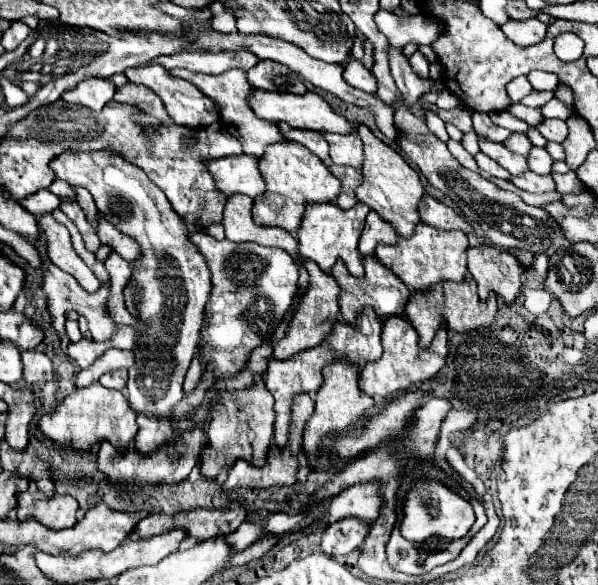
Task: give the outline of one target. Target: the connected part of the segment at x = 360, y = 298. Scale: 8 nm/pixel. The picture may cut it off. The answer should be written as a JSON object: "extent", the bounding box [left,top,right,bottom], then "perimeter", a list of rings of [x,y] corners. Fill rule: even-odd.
{"extent":[333,255,411,325],"perimeter":[[[369,255],[369,259],[363,259],[363,265],[365,265],[365,277],[363,279],[355,279],[347,271],[345,263],[341,263],[341,261],[337,261],[333,265],[333,277],[337,279],[337,283],[341,287],[341,317],[343,317],[343,321],[349,325],[355,325],[357,315],[365,307],[371,307],[381,321],[387,317],[405,317],[405,305],[411,297],[409,287],[405,287],[389,269],[381,267],[381,263],[377,263],[377,259],[373,259],[373,255]]]}

